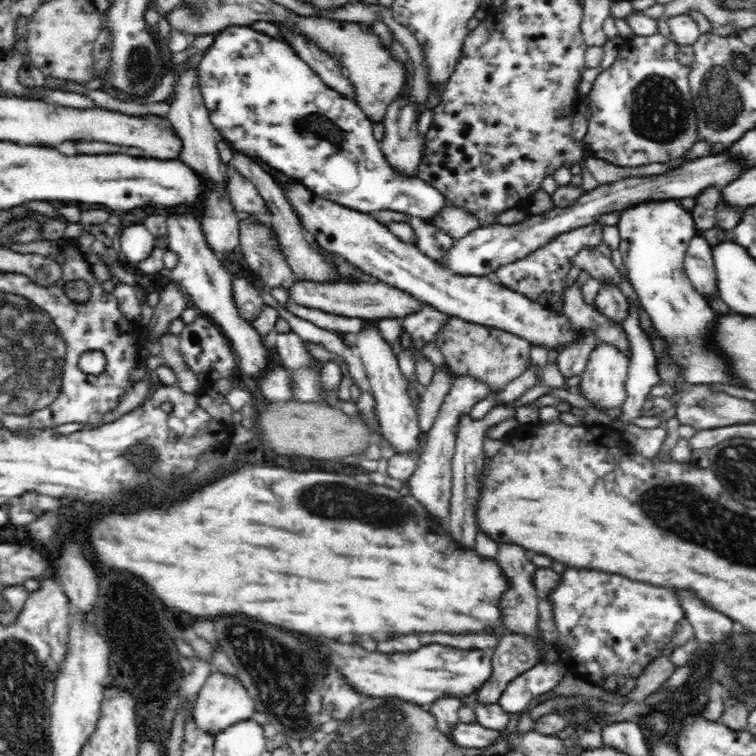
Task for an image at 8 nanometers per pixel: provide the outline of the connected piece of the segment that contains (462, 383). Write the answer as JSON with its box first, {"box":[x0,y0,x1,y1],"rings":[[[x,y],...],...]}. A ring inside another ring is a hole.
{"box":[406,376,493,523],"rings":[[[455,376],[449,393],[445,396],[444,402],[440,405],[436,420],[432,428],[425,434],[425,446],[421,448],[419,458],[416,460],[416,470],[408,480],[406,491],[409,491],[415,500],[422,503],[432,517],[443,523],[449,519],[449,508],[451,502],[452,486],[452,463],[455,451],[456,433],[458,423],[464,415],[468,415],[475,404],[493,394],[485,382],[478,381],[470,376]]]}

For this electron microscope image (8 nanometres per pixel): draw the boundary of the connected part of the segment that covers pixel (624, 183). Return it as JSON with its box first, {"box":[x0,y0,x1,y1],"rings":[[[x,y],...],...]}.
{"box":[434,153,752,277],"rings":[[[724,153],[698,158],[683,164],[680,168],[670,169],[656,176],[625,178],[612,184],[598,185],[596,189],[584,193],[573,205],[566,208],[556,207],[546,214],[529,214],[521,224],[504,226],[496,223],[487,227],[478,227],[464,238],[453,242],[446,254],[434,261],[458,275],[489,277],[498,270],[499,266],[524,258],[562,232],[592,224],[603,214],[612,211],[621,212],[634,204],[650,200],[682,199],[690,204],[707,188],[714,187],[721,192],[725,186],[734,182],[748,169],[752,167],[748,167],[744,159],[736,159],[734,155],[730,157]]]}

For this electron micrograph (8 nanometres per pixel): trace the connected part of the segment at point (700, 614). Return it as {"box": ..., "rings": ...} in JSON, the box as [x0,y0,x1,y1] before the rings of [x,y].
{"box":[677,592,732,642],"rings":[[[677,592],[681,607],[684,609],[685,618],[695,629],[697,642],[718,642],[726,634],[732,634],[732,620],[716,610],[706,608],[694,592]]]}

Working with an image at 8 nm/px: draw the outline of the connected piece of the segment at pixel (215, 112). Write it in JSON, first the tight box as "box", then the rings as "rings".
{"box":[197,27,449,219],"rings":[[[226,27],[226,30],[218,33],[214,44],[208,48],[208,52],[206,52],[206,55],[199,63],[197,76],[203,101],[209,110],[209,119],[221,137],[225,138],[239,153],[252,156],[252,160],[254,158],[262,158],[262,162],[266,162],[272,168],[278,168],[280,174],[284,174],[286,177],[299,182],[299,184],[304,184],[306,189],[310,189],[311,192],[318,194],[318,196],[327,198],[339,205],[350,207],[352,210],[362,211],[363,213],[374,214],[379,210],[394,210],[394,212],[401,212],[402,214],[420,219],[435,217],[449,204],[447,198],[438,189],[430,186],[430,183],[424,182],[424,180],[418,177],[406,177],[406,175],[398,173],[397,170],[393,170],[391,164],[387,162],[387,159],[383,155],[381,143],[374,138],[373,122],[366,116],[366,113],[363,112],[356,102],[346,99],[338,92],[326,87],[325,83],[316,74],[316,71],[311,70],[308,64],[302,61],[296,55],[296,52],[284,41],[260,34],[260,32],[256,32],[256,30],[250,27]]]}

